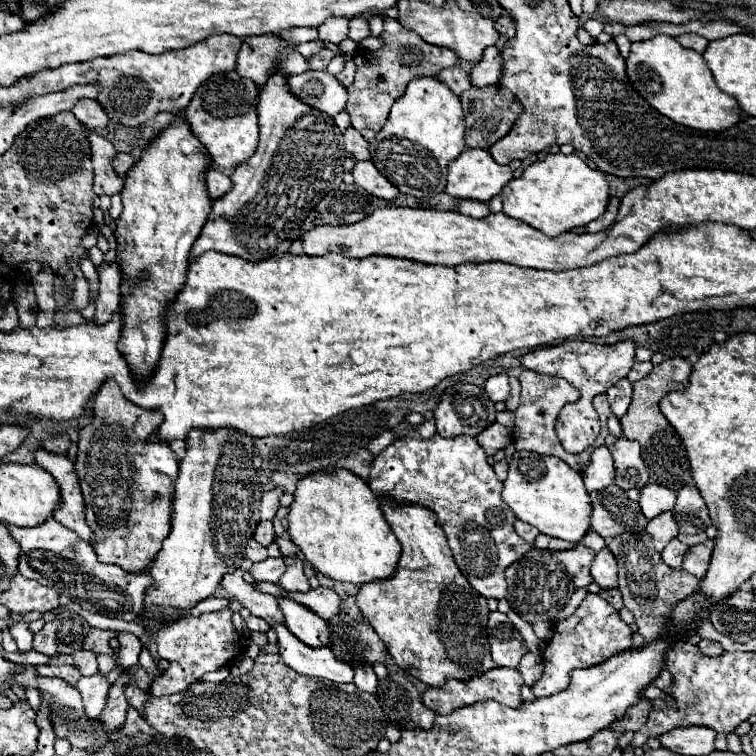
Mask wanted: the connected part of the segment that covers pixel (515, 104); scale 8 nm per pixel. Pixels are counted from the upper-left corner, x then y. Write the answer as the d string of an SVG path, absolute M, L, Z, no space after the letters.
M472 86L470 90L466 90L462 96L462 108L464 114L468 118L466 122L466 144L470 148L490 148L492 144L496 144L500 138L504 138L508 134L508 130L512 128L512 124L518 120L518 116L522 114L522 104L516 98L502 98L502 86L484 86L484 88L476 88Z

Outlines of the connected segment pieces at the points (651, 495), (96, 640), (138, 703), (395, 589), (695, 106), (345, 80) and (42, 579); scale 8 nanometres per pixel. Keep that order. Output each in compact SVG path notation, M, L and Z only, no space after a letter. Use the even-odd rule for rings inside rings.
M646 484L642 490L640 490L640 508L642 508L642 514L650 520L662 512L668 512L674 508L674 502L676 502L676 492L674 490L668 490L666 486L660 486L660 484Z
M90 628L88 635L84 638L84 648L86 648L86 650L94 650L96 654L100 654L100 652L110 654L110 652L112 652L112 648L110 648L110 644L108 644L110 638L114 638L114 632L112 632L112 630Z
M130 682L130 684L128 684L128 690L126 690L126 698L128 698L128 704L130 704L132 708L136 708L140 714L144 714L144 704L148 702L150 694L144 692L144 690L138 690L136 684Z
M380 496L378 500L392 532L402 544L402 554L392 578L366 582L358 588L356 604L362 616L386 644L386 650L390 652L394 662L402 670L430 686L442 686L446 678L464 680L496 668L486 638L486 622L490 612L486 606L486 598L482 598L458 570L436 514L428 508L422 508L420 504L400 504L390 496Z
M654 36L632 42L630 56L626 58L626 72L630 84L644 96L644 100L648 100L648 104L678 124L702 132L720 132L740 120L738 102L716 86L702 54L680 46L676 38Z
M348 58L346 60L346 66L344 66L344 70L336 76L338 80L340 80L340 84L344 84L346 88L352 84L352 80L354 80L354 70L356 70L356 66L354 66L354 62L352 62L352 58Z
M48 518L36 528L8 526L8 530L22 546L22 554L18 558L18 572L22 576L32 578L44 586L56 586L60 588L62 596L76 600L82 604L82 608L110 618L132 622L136 614L142 612L146 590L152 586L152 576L146 572L130 574L116 564L102 564L88 542L80 540L72 530L64 528L54 518Z

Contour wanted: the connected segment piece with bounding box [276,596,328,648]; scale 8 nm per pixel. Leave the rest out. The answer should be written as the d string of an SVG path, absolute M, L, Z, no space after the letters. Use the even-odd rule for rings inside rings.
M286 596L276 598L280 604L280 610L284 614L284 624L288 630L300 638L304 644L316 648L316 646L328 646L328 622L316 616L314 612L308 612L302 604L288 600Z

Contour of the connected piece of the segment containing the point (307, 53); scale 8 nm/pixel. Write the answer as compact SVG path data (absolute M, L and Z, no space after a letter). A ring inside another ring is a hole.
M316 40L316 42L304 42L304 44L298 46L298 52L300 52L304 58L312 58L314 54L318 54L318 50L320 50L322 46L324 46L324 44L322 44L320 40Z

